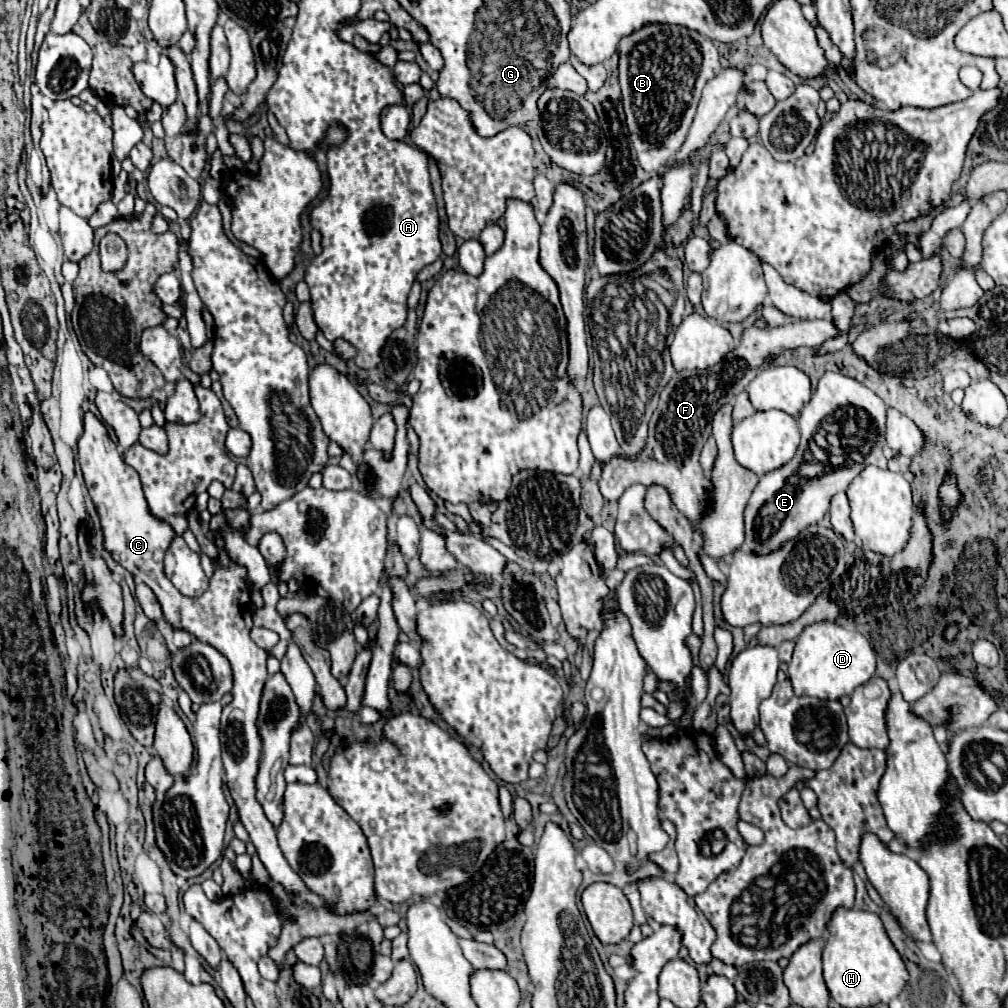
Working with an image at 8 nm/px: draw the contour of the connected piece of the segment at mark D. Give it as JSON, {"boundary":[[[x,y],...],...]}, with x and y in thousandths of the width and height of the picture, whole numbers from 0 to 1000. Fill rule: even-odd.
{"boundary":[[[815,615],[800,621],[790,635],[782,673],[790,690],[808,690],[815,694],[831,694],[843,690],[851,681],[861,677],[869,665],[869,651],[863,635],[849,625],[839,625],[827,617]]]}

